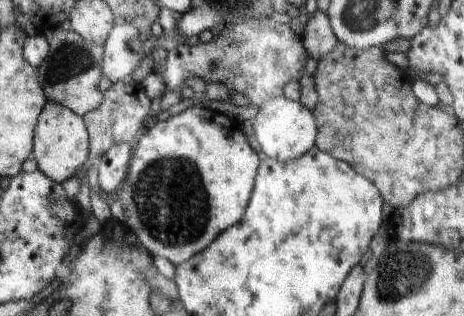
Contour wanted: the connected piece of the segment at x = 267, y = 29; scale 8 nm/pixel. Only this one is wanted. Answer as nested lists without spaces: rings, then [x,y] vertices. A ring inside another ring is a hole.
[[[272,17],[231,21],[210,42],[194,46],[180,44],[167,53],[161,68],[153,65],[151,70],[155,73],[159,70],[167,90],[183,87],[190,78],[202,78],[205,82],[224,84],[229,91],[241,92],[249,104],[260,107],[271,98],[283,97],[285,84],[291,78],[299,80],[299,74],[305,68],[308,52],[289,25]]]

